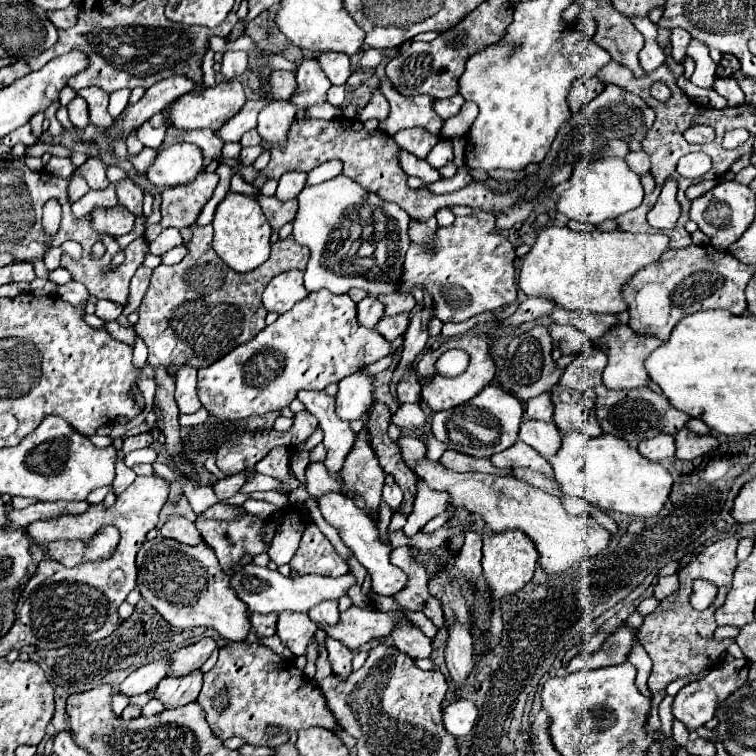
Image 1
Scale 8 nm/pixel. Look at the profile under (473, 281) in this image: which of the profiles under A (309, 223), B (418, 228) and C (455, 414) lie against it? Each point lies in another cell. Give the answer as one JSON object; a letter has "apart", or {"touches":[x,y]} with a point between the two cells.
{"A":{"touches":[401,266]},"B":{"touches":[425,243]},"C":"apart"}

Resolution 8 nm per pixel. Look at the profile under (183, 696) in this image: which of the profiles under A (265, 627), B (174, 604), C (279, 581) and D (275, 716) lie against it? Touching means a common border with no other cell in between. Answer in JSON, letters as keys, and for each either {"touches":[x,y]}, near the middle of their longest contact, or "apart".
{"A":"apart","B":"apart","C":"apart","D":{"touches":[201,685]}}

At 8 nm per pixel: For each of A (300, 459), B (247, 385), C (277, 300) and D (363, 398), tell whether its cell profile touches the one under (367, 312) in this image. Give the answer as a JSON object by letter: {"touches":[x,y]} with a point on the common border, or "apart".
{"A":"apart","B":{"touches":[360,322]},"C":"apart","D":"apart"}

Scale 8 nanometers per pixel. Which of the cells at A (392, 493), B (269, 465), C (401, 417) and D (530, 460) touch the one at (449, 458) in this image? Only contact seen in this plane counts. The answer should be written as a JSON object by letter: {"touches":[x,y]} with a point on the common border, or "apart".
{"A":"apart","B":"apart","C":"apart","D":{"touches":[499,467]}}

